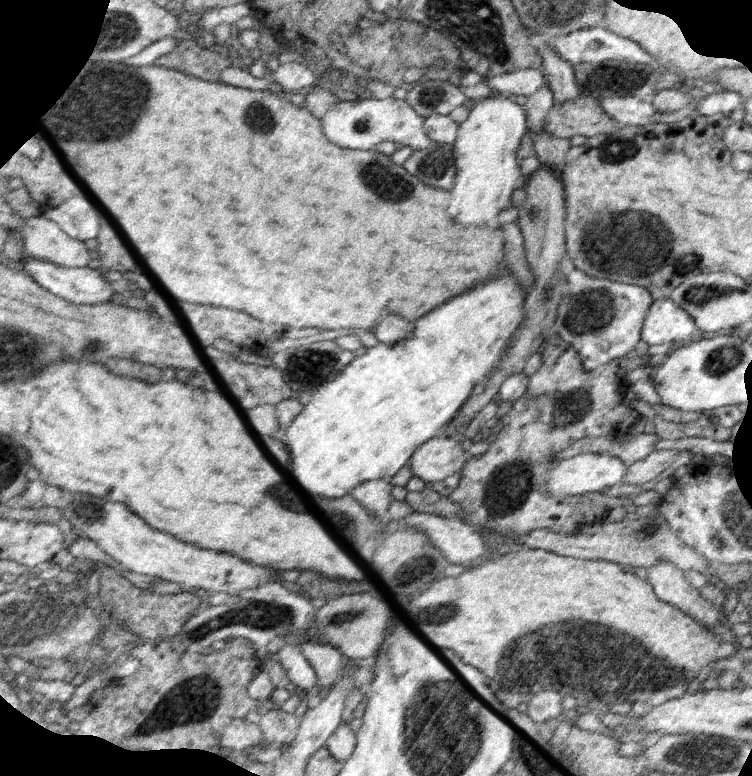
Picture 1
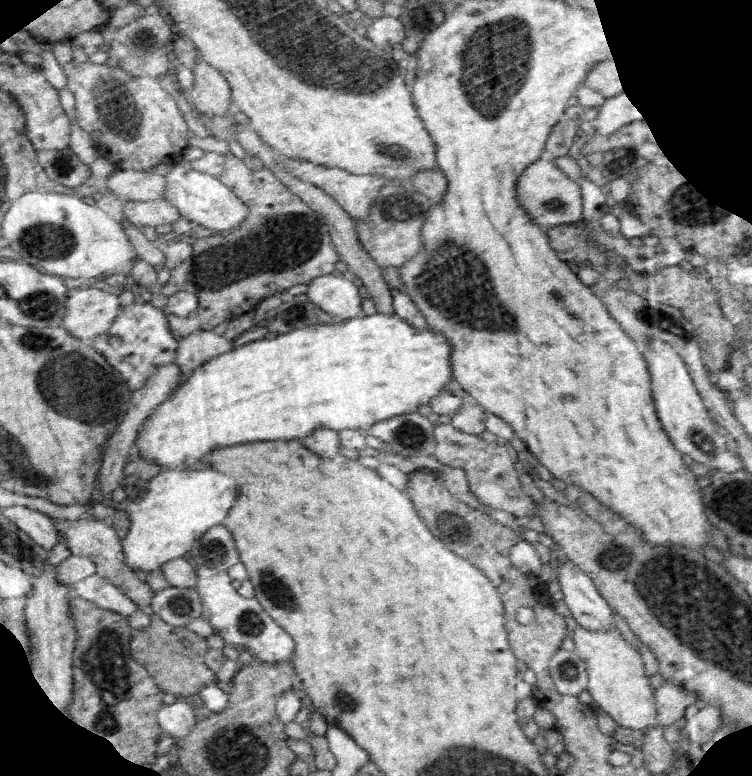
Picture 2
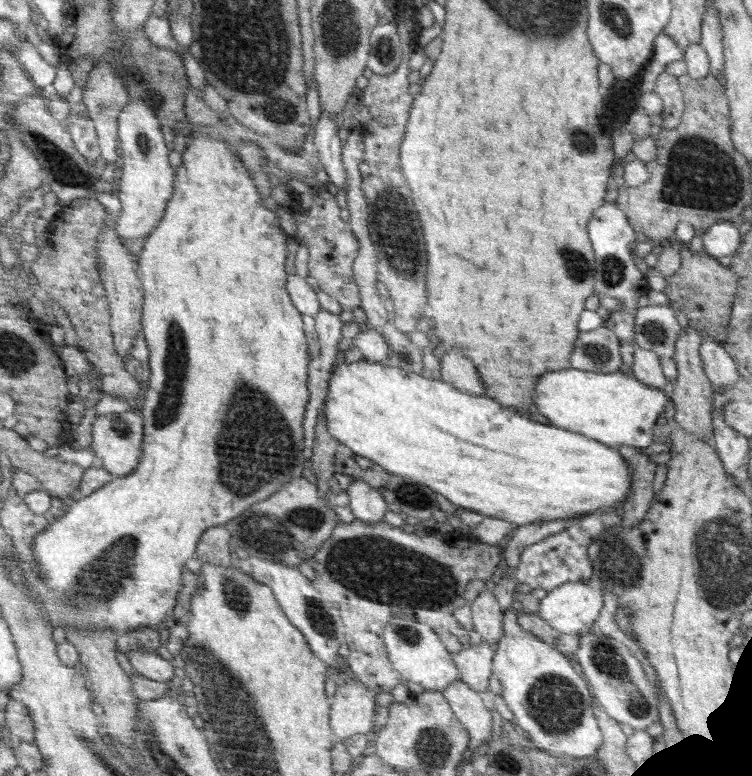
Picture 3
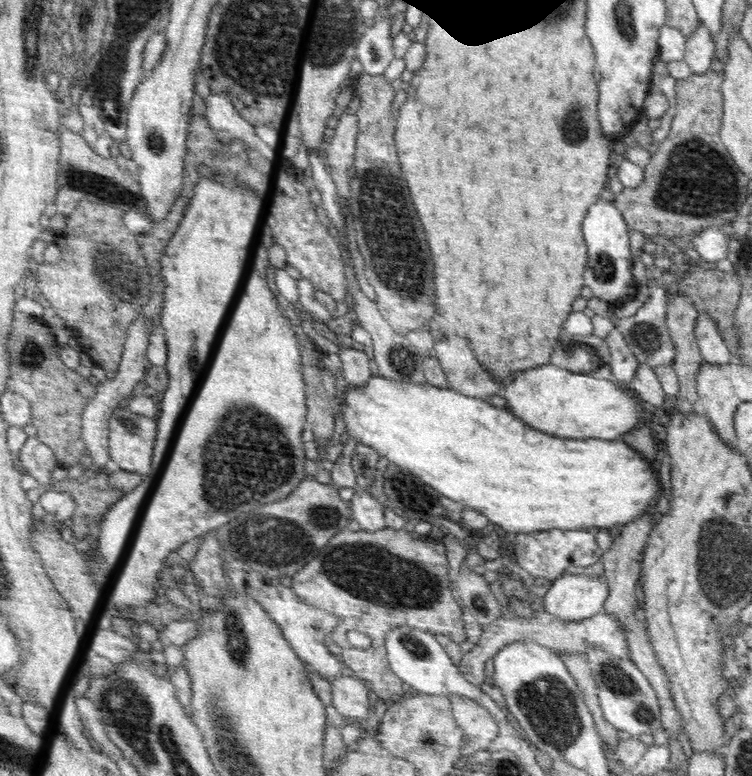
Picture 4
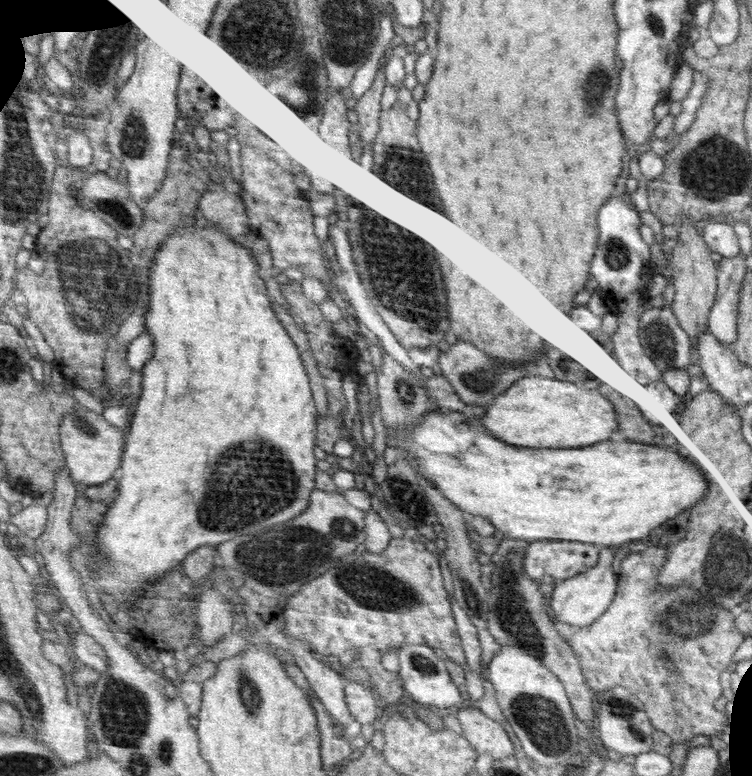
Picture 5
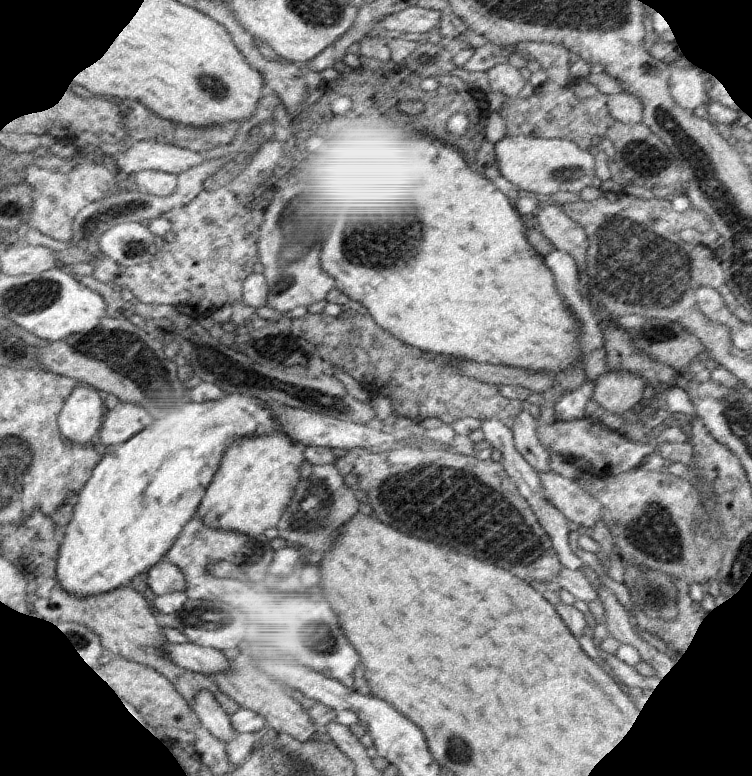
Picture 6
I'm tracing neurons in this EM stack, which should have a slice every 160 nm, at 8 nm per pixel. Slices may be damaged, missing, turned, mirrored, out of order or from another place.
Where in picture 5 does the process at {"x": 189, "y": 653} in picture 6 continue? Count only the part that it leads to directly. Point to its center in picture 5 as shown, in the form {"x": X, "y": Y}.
{"x": 739, "y": 384}

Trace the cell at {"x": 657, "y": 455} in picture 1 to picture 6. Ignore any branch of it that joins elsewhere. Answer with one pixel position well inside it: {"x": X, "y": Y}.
{"x": 20, "y": 258}

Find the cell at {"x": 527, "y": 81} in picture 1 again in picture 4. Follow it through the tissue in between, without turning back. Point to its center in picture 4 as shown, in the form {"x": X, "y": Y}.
{"x": 713, "y": 347}

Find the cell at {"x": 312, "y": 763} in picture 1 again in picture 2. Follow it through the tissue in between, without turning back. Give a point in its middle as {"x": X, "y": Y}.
{"x": 609, "y": 78}

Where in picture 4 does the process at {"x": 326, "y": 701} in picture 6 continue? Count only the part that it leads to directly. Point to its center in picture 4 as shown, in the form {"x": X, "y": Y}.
{"x": 629, "y": 9}

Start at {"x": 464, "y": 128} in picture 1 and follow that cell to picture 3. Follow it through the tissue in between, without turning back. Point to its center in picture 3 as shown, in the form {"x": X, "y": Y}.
{"x": 617, "y": 408}

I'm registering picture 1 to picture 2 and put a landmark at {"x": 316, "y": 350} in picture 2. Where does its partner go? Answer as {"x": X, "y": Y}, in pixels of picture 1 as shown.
{"x": 438, "y": 399}

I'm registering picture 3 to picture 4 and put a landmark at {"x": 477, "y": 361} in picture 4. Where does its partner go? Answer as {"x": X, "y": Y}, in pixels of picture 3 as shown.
{"x": 483, "y": 363}

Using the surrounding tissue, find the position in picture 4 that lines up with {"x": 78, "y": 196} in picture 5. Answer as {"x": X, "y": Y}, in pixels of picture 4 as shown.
{"x": 98, "y": 188}

